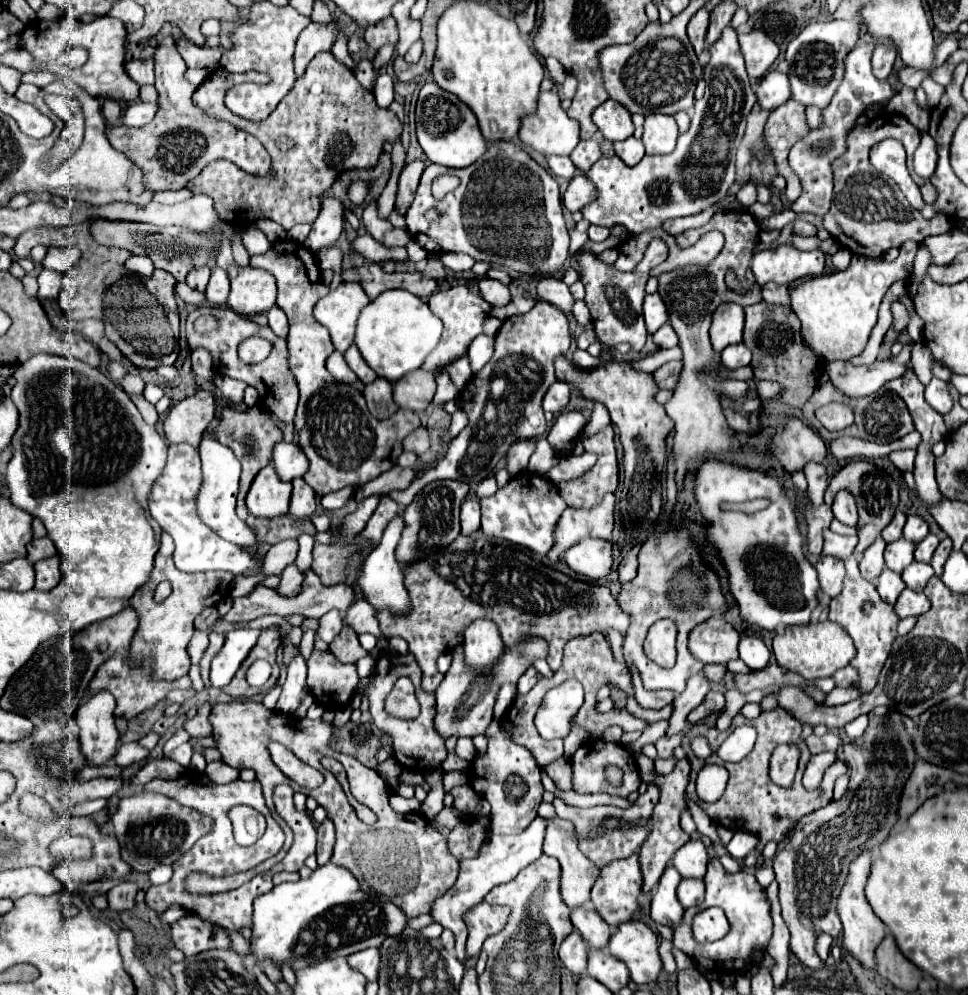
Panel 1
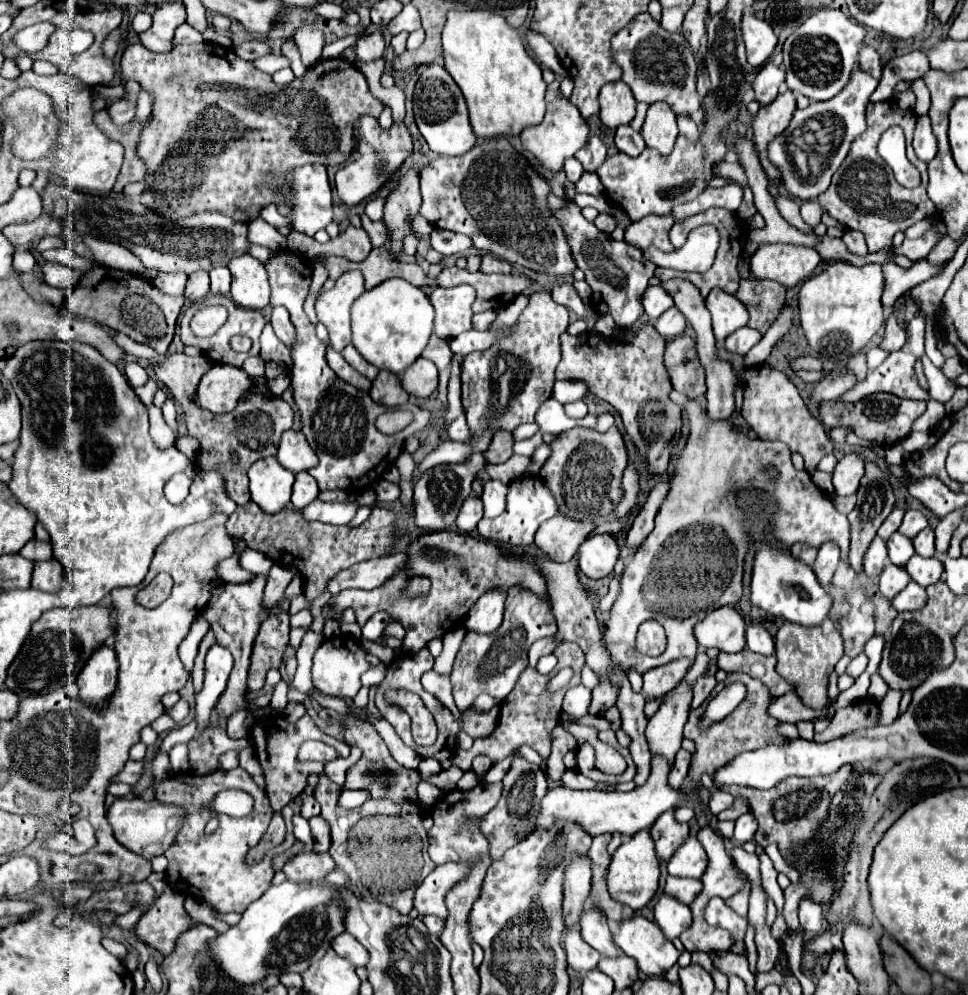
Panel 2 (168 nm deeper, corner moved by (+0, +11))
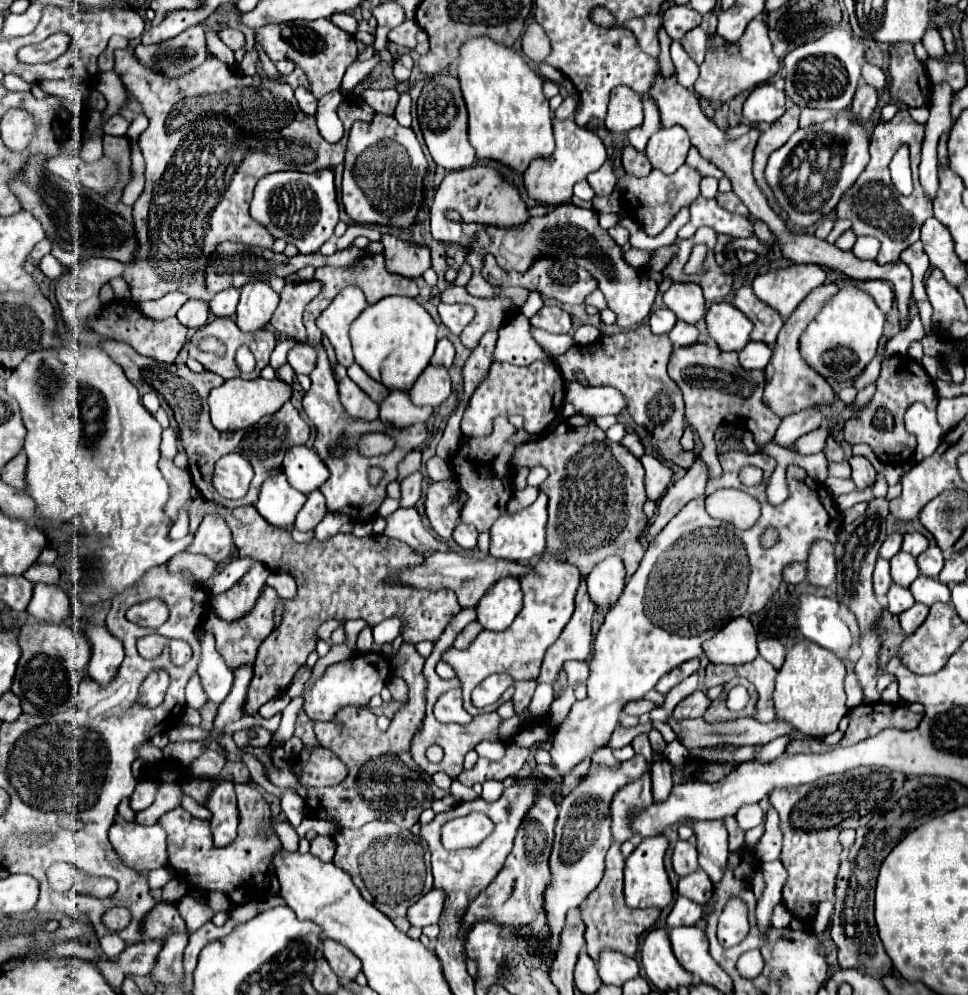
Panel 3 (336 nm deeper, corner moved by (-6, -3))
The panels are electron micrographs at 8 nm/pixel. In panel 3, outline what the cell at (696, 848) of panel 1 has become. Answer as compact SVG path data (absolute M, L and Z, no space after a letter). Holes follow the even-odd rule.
M698 869L678 881L678 895L698 905L706 905L708 899L712 897L712 881L702 869Z

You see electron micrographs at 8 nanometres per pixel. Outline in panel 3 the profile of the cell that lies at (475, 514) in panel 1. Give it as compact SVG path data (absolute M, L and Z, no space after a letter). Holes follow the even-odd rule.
M458 523L454 533L452 533L452 539L456 541L456 545L460 545L462 549L474 549L476 547L476 539L478 539L478 531L476 527L470 527L466 523Z

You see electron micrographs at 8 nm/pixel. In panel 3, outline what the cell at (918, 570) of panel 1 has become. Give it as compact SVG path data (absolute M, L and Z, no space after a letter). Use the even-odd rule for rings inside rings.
M920 575L912 585L910 585L910 593L914 595L916 603L924 603L924 605L934 605L934 603L948 603L950 601L950 589L946 585L942 585L938 579Z

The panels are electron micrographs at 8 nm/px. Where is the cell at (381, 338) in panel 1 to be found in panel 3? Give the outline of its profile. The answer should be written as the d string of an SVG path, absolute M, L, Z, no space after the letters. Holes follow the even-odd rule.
M386 297L368 305L350 327L350 341L356 363L388 389L408 391L418 375L428 367L436 347L436 323L430 313L410 297Z

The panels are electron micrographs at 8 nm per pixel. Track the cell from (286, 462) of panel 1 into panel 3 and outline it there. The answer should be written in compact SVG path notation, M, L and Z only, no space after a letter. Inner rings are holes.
M306 445L290 447L290 451L286 451L282 467L288 481L304 495L318 489L330 477L328 467L322 463L318 453Z

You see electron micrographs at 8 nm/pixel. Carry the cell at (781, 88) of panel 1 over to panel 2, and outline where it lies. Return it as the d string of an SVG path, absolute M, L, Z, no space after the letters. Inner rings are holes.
M766 63L756 73L756 79L752 83L752 89L756 93L756 101L760 105L768 105L770 101L774 101L782 83L784 83L784 69L776 67L772 63Z

